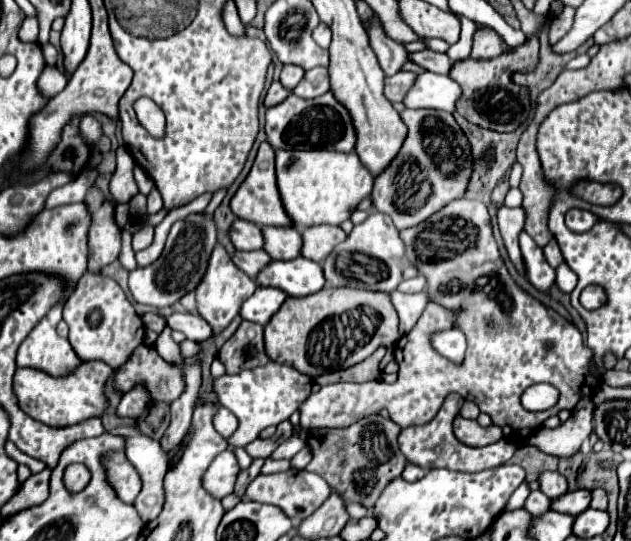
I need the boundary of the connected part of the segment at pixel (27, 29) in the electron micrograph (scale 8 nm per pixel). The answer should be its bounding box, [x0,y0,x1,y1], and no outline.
[18,17,39,42]

